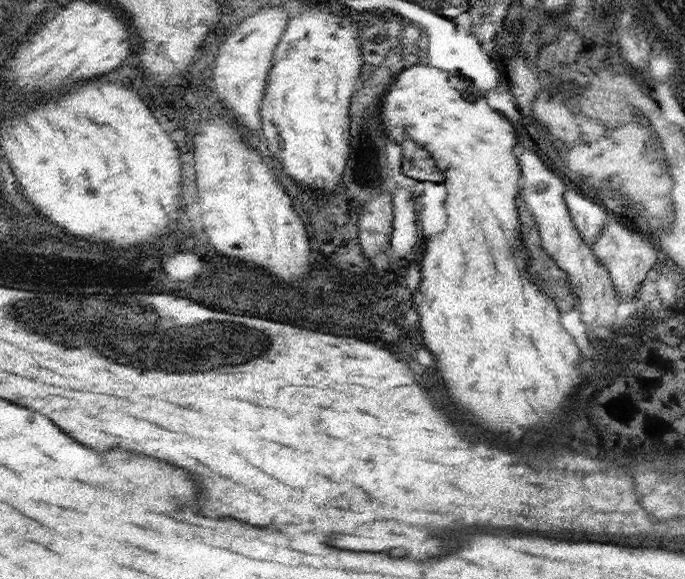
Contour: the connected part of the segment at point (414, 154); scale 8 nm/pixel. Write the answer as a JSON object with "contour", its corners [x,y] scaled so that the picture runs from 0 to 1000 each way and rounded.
{"contour":[[[594,238],[588,242],[585,252],[588,252],[585,294],[591,304],[612,314],[638,314],[638,318],[650,314],[650,304],[641,297],[641,290],[635,290],[623,259],[618,259],[603,242],[594,242]]]}

